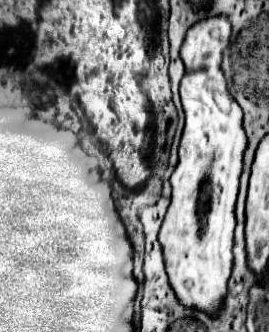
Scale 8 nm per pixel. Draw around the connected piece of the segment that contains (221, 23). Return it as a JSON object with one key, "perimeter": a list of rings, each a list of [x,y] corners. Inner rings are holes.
{"perimeter":[[[212,17],[196,23],[180,49],[186,73],[180,81],[180,97],[186,113],[186,125],[180,139],[180,161],[170,177],[172,203],[160,229],[166,271],[174,293],[182,305],[212,313],[226,295],[226,281],[232,269],[234,203],[238,195],[238,177],[242,173],[242,153],[246,135],[242,129],[242,109],[226,87],[220,69],[222,51],[230,43],[232,27],[226,17]],[[202,191],[208,195],[204,223],[196,203]]]}

